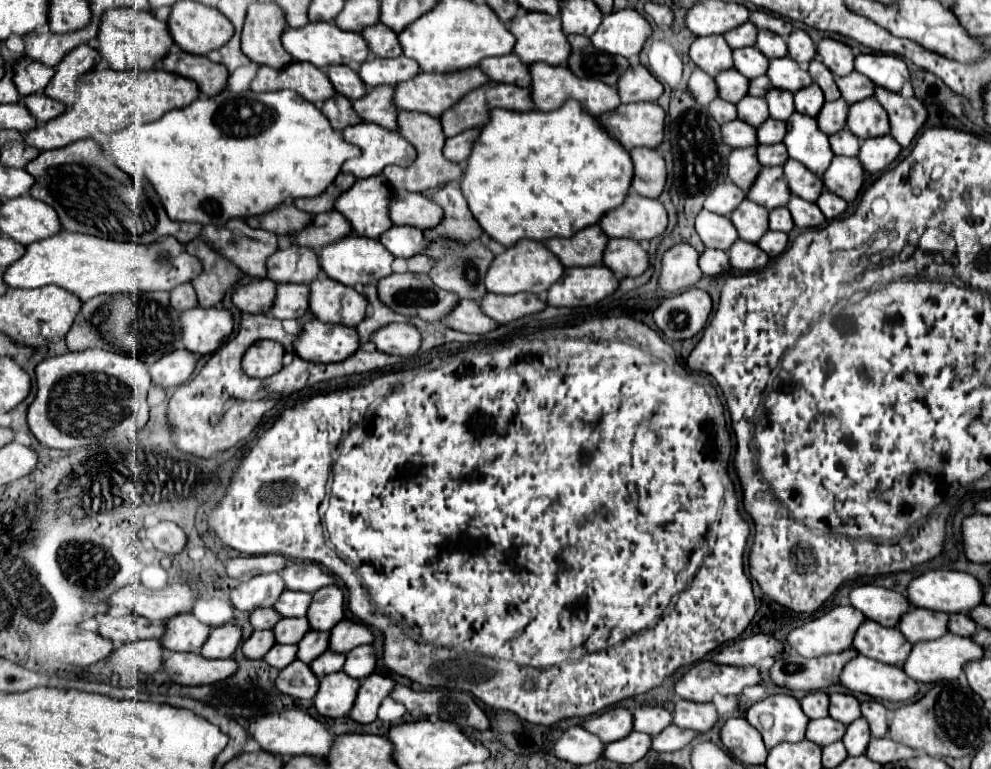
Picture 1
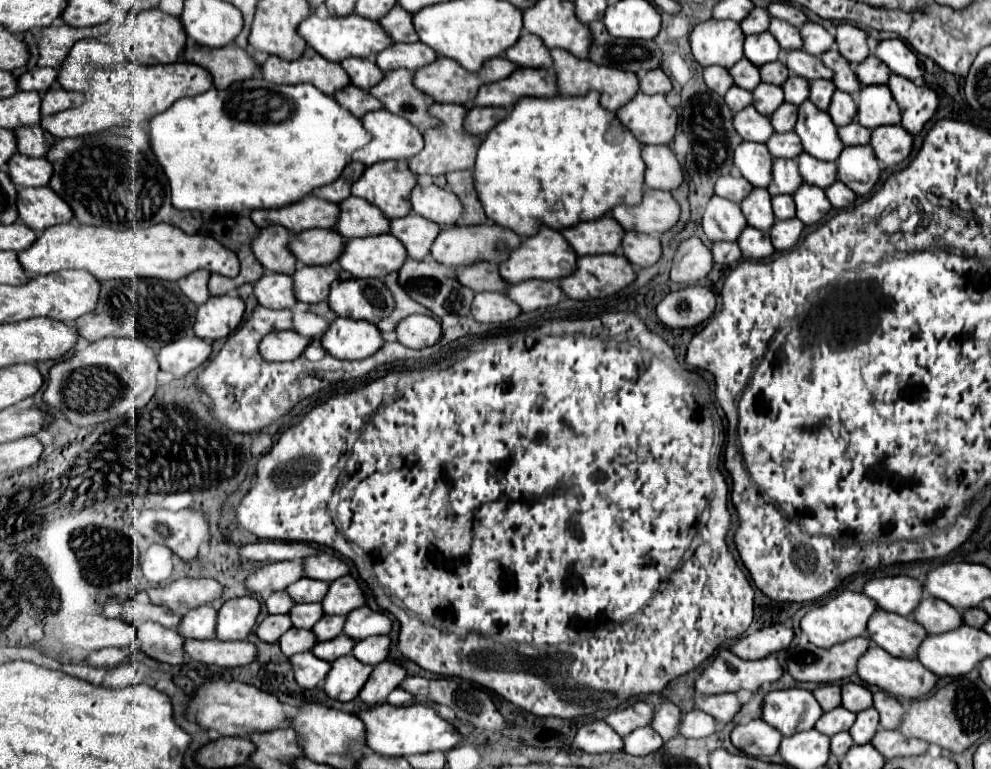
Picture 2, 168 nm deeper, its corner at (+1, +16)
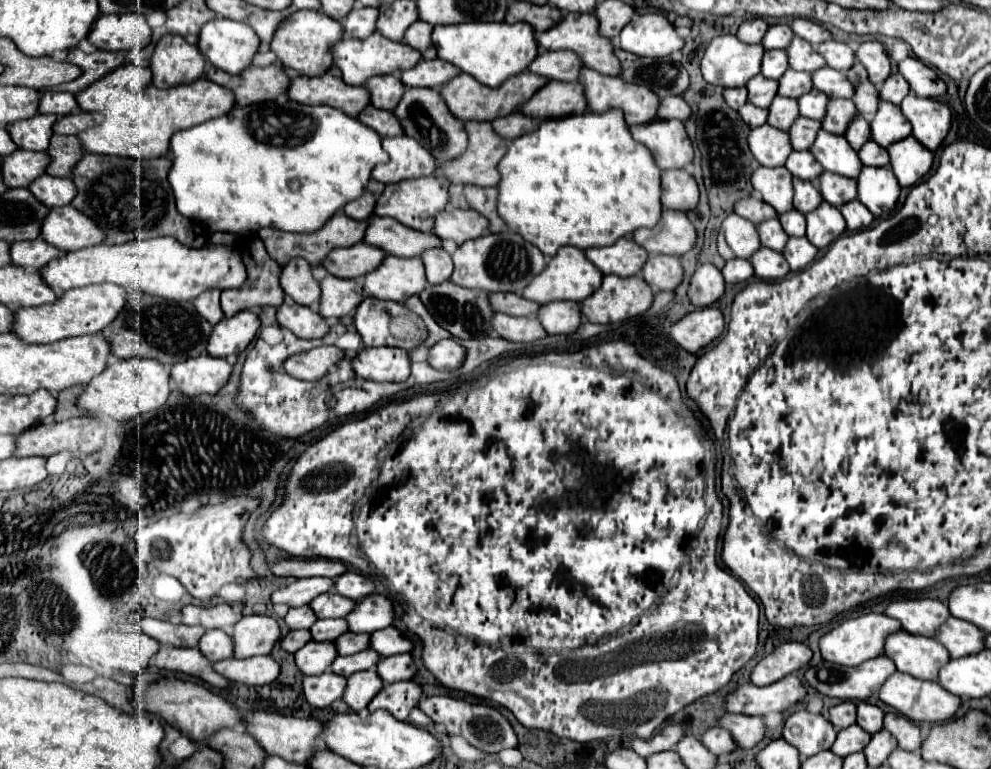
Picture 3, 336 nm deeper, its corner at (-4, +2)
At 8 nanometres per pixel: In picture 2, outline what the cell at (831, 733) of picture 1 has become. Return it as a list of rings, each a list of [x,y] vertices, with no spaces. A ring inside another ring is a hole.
[[[837,706],[837,708],[825,712],[819,718],[817,724],[815,724],[815,728],[819,732],[823,732],[825,736],[835,736],[841,730],[849,730],[853,726],[853,720],[855,720],[855,714],[853,712],[845,710],[843,706]]]

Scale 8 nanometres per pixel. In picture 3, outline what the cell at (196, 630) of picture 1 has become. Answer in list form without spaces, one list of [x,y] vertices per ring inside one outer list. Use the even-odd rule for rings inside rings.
[[[208,630],[202,636],[198,648],[212,664],[218,660],[226,660],[226,658],[234,656],[234,642],[224,630]]]

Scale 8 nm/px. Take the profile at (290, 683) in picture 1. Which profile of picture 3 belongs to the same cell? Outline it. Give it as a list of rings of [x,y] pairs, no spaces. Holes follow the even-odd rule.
[[[324,672],[320,676],[304,676],[306,700],[316,708],[324,708],[334,700],[342,698],[344,688],[346,688],[346,678],[332,672]]]

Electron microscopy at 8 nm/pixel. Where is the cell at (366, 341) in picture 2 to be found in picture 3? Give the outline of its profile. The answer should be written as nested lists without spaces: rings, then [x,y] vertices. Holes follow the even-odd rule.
[[[364,348],[352,362],[360,378],[372,382],[404,382],[410,376],[410,358],[400,348]]]

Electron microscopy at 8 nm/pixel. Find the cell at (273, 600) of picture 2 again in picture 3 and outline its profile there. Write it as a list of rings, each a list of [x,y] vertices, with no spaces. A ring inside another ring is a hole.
[[[300,606],[300,608],[290,608],[284,620],[292,630],[296,630],[296,628],[310,628],[318,618],[310,606]]]

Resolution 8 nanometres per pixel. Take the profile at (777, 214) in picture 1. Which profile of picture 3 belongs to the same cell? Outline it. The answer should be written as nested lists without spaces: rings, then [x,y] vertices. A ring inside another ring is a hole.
[[[790,210],[780,216],[780,224],[788,236],[804,236],[806,234],[806,216],[798,210]]]

